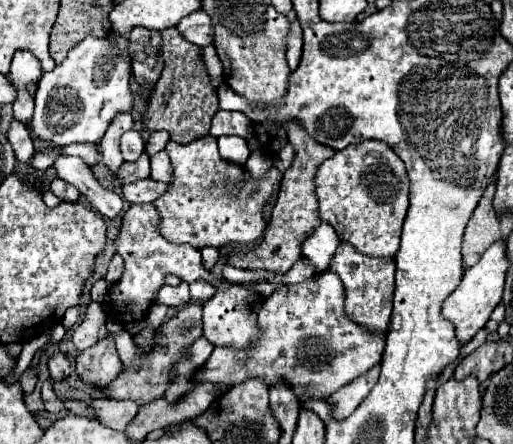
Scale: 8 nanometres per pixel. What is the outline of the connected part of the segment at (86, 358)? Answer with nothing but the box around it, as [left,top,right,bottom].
[76,322,122,390]

